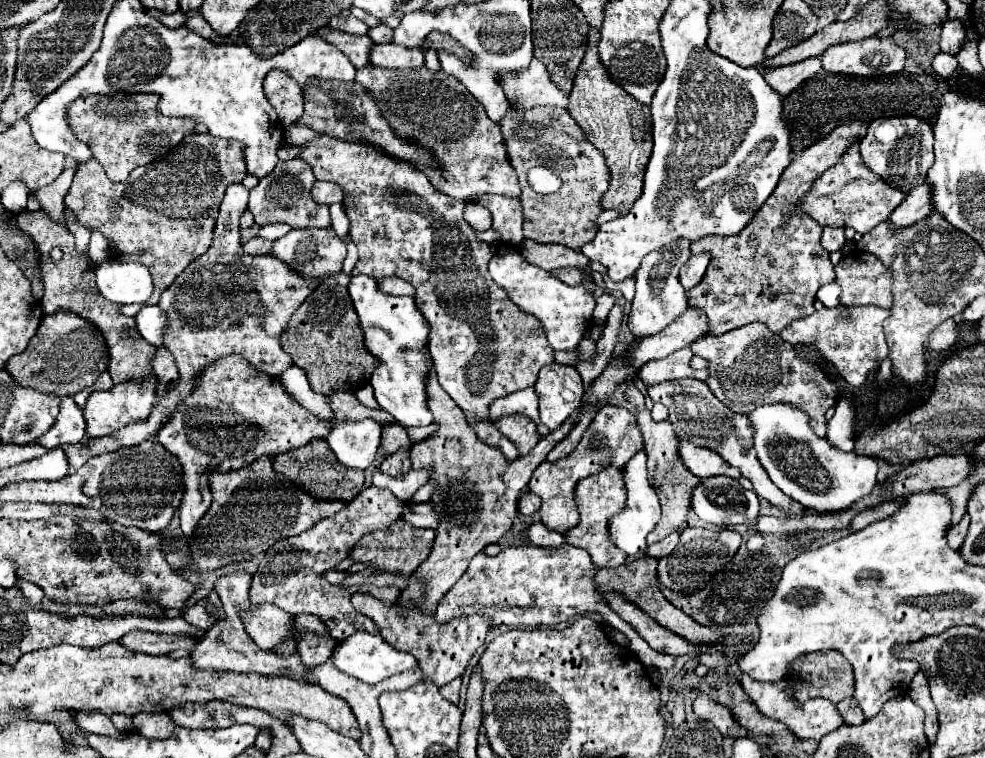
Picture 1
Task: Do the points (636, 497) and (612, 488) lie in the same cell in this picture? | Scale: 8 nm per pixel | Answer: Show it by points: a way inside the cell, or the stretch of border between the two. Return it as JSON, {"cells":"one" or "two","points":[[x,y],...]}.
{"cells":"two","points":[[624,469],[623,476],[625,481],[625,488],[627,488],[627,509],[622,514],[617,514],[614,518],[610,519],[609,529]]}

